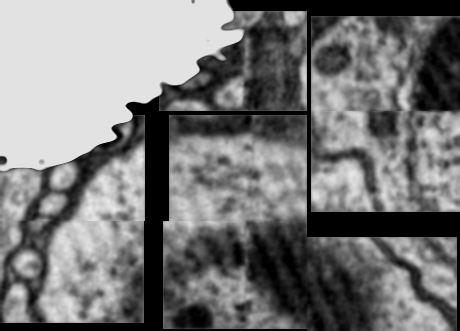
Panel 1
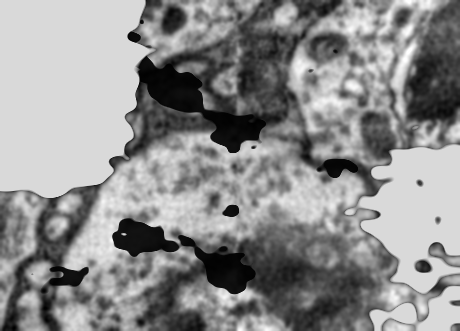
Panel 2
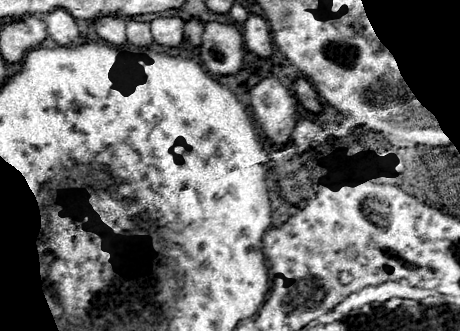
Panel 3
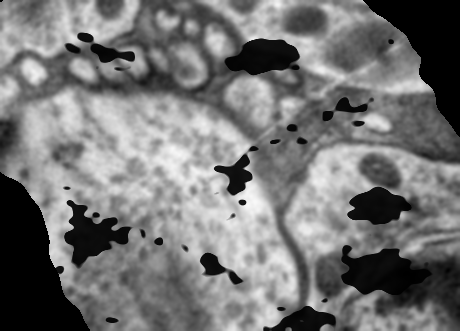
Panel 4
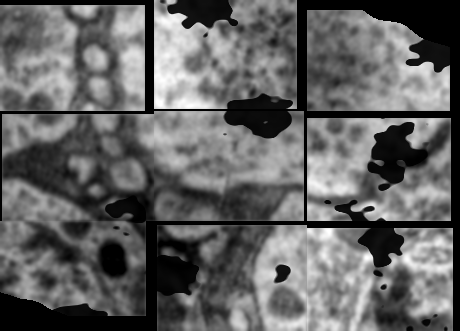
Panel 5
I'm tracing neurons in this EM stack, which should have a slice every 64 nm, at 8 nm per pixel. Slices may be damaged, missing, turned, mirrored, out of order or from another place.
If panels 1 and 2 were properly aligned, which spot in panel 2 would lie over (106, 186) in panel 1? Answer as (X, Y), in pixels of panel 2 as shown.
(120, 185)

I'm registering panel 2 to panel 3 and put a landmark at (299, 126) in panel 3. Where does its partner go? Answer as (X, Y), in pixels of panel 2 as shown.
(219, 87)

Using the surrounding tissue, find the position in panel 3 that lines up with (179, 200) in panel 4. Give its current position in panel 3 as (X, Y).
(164, 193)

